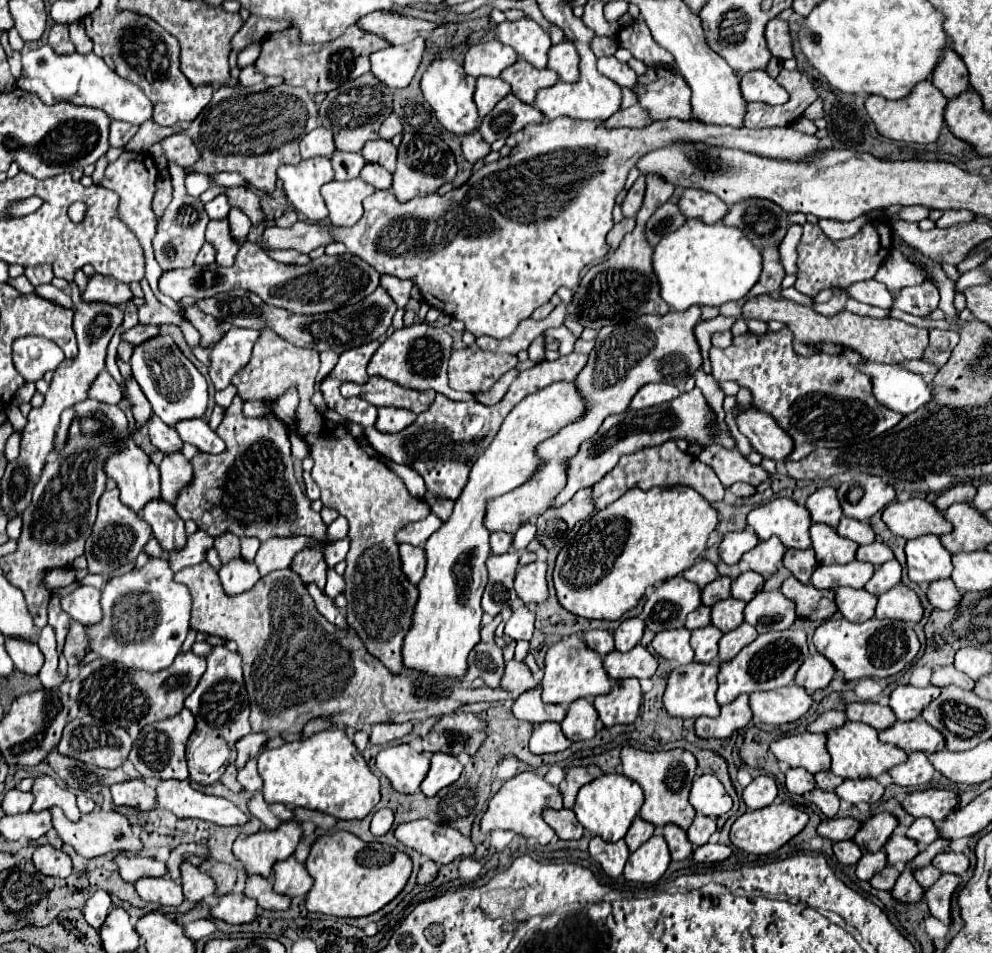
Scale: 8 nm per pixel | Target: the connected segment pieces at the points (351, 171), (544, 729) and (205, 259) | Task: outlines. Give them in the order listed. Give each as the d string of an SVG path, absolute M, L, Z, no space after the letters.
M337 151L337 153L333 153L331 163L333 163L333 169L335 169L335 179L345 181L345 179L359 177L359 171L365 165L365 159L361 157L361 153Z
M541 723L541 725L535 725L533 729L533 735L529 739L529 749L537 755L541 753L557 753L557 751L563 751L571 745L571 741L563 735L561 731L561 725L559 723Z
M205 243L203 249L199 251L195 263L197 263L197 265L209 265L209 263L213 263L213 261L215 261L215 247L209 245L209 243Z

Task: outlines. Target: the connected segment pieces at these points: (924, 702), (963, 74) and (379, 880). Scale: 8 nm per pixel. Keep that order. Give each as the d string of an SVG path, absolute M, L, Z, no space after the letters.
M903 685L897 687L891 693L891 701L889 707L893 709L893 713L897 715L899 721L911 721L917 719L921 715L921 711L941 693L939 687L925 687L925 689L917 689L913 685Z
M947 45L945 53L941 53L941 61L937 61L937 69L933 69L931 81L947 99L957 97L959 93L969 89L967 67L961 57L951 49L951 45Z
M335 831L315 839L305 867L315 879L311 891L305 895L307 911L335 917L365 917L379 911L405 887L413 865L405 853L391 845L365 843L353 833Z

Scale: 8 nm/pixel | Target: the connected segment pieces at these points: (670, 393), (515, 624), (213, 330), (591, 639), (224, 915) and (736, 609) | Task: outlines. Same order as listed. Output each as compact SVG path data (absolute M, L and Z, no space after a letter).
M649 383L649 385L643 385L635 393L633 401L629 403L629 409L647 409L647 407L653 407L653 405L661 405L661 403L675 399L677 395L679 395L679 389L675 385Z
M527 605L515 607L505 621L505 635L513 641L519 639L531 639L533 635L533 623L535 623L535 611L531 611Z
M181 305L181 309L183 309L185 315L189 317L189 321L195 325L195 329L201 333L201 347L209 347L209 345L217 343L217 341L223 337L225 329L219 329L219 327L217 327L215 317L205 315L203 311L195 309L193 305L187 305L187 307Z
M597 629L597 631L587 631L585 633L585 643L595 649L599 655L607 655L609 651L613 651L613 633L605 631L605 629Z
M227 893L217 897L217 905L211 907L211 917L227 923L249 923L257 917L257 901L243 893Z
M725 599L717 605L713 605L713 613L711 613L711 623L721 629L723 633L737 629L743 623L743 609L747 603L739 601L739 599Z

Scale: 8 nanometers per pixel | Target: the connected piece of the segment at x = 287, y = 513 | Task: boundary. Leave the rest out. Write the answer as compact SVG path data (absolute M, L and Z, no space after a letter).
M235 395L233 403L225 409L225 417L217 427L217 435L225 441L227 449L219 455L197 453L191 459L193 479L177 493L175 509L187 521L193 519L199 529L217 537L225 531L265 541L273 535L311 535L319 541L325 539L325 525L309 507L309 499L301 491L295 475L289 449L287 427L277 415L245 417L243 399Z

